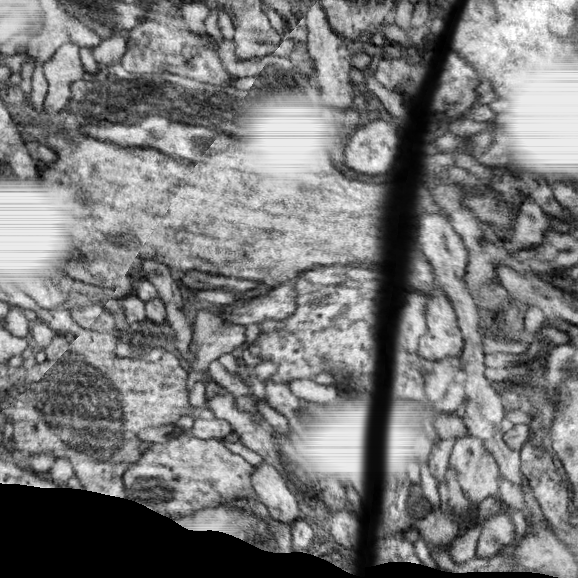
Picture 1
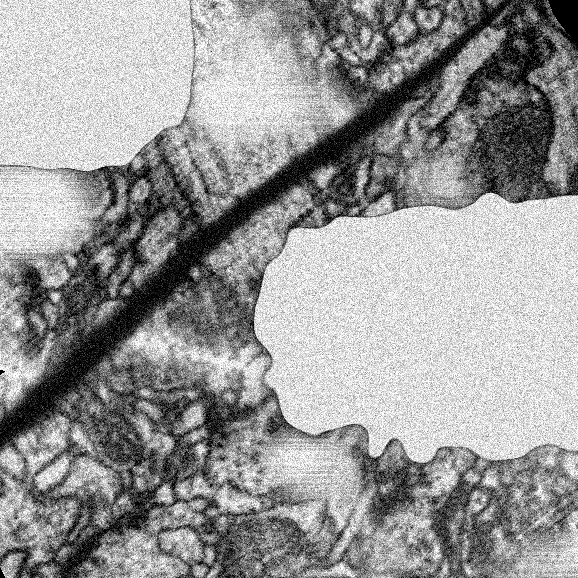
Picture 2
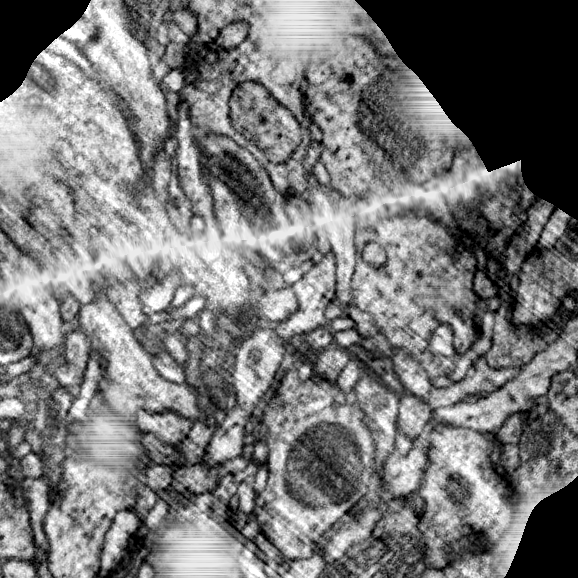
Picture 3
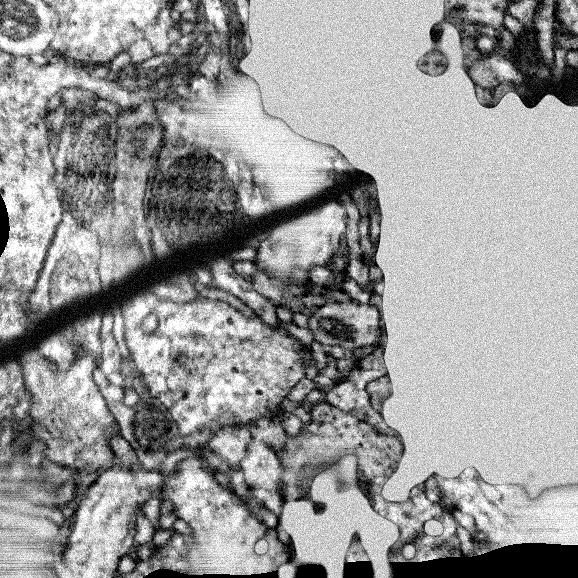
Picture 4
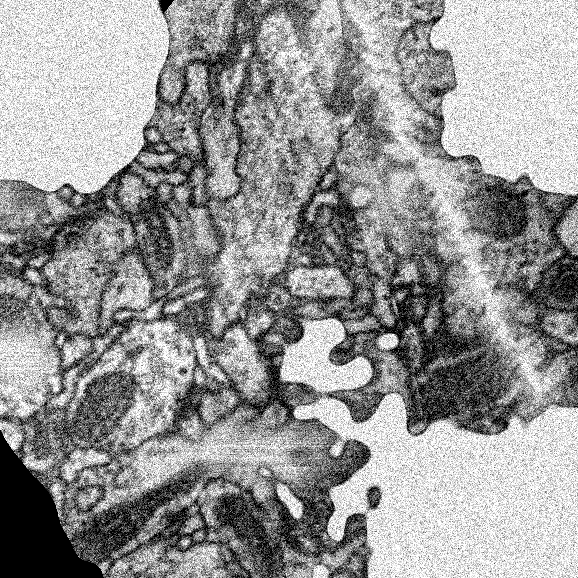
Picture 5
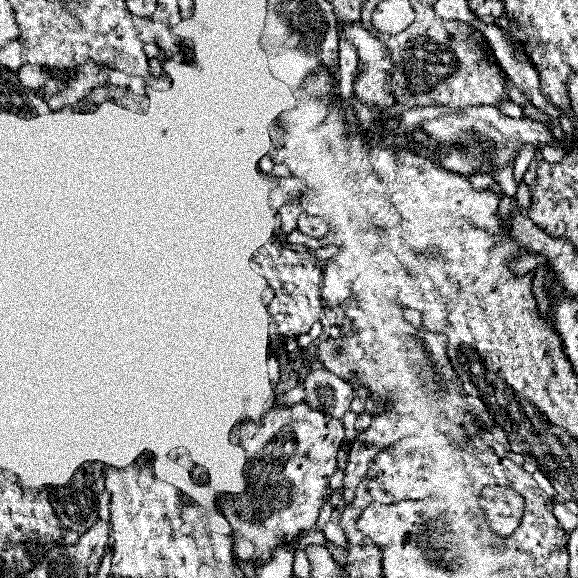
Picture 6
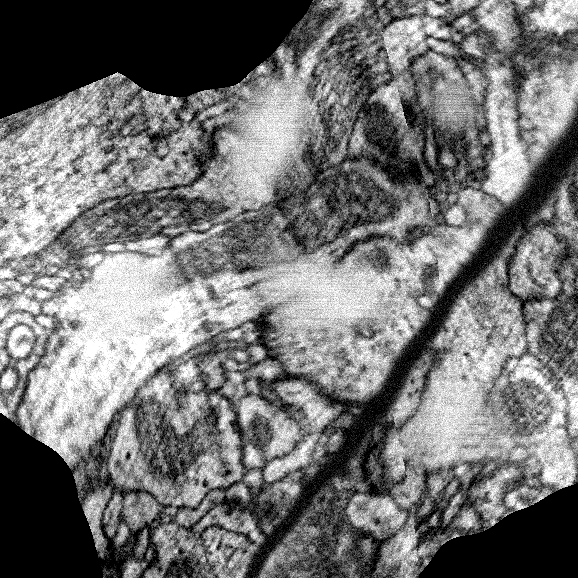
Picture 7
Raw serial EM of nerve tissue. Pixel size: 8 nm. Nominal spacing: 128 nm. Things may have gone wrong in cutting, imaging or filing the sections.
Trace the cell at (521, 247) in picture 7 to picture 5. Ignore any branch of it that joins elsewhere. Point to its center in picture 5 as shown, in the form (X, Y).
(131, 284)

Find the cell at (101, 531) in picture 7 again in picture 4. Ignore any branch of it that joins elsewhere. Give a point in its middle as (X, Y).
(263, 468)

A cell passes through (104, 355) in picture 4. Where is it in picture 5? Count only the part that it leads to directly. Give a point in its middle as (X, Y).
(563, 324)

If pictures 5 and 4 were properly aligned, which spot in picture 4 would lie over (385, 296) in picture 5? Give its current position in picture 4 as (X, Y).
(292, 268)

